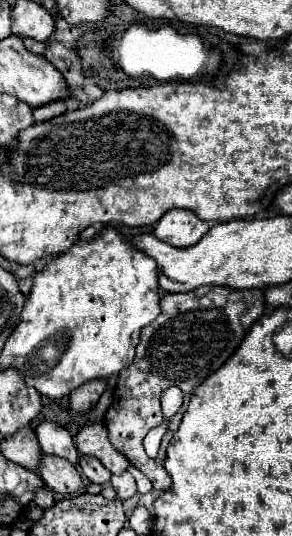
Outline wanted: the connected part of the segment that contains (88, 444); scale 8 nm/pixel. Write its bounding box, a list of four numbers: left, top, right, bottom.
[76,423,130,475]

